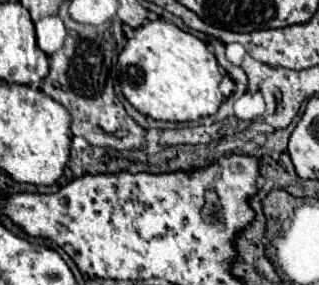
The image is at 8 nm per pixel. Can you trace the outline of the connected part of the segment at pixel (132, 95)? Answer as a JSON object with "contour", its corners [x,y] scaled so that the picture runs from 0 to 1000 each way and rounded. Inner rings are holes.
{"contour":[[[511,67],[467,74],[461,88],[423,109],[423,130],[398,144],[392,172],[373,193],[373,284],[386,333],[398,354],[461,411],[511,418],[511,425],[611,425],[624,411],[649,411],[680,396],[687,368],[699,361],[699,326],[687,319],[693,249],[680,228],[674,193],[655,165],[611,123],[561,102],[542,81]]]}

